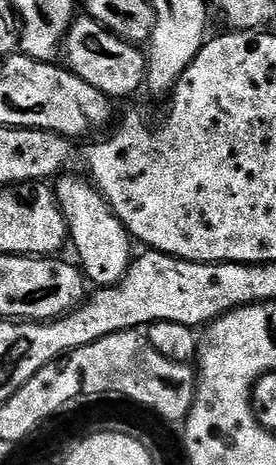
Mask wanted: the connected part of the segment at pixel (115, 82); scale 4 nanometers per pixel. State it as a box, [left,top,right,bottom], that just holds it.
[63,16,146,100]

